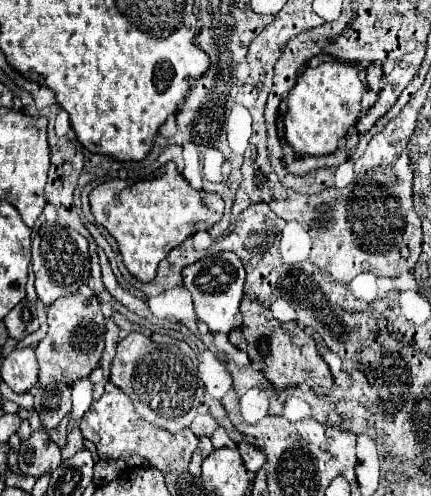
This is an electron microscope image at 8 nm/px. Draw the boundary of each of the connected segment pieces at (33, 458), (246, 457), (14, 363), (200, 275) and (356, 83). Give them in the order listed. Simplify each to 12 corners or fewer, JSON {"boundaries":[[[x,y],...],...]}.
{"boundaries":[[[45,426],[19,448],[19,468],[29,476],[53,472],[61,448]],[[241,442],[243,464],[257,472],[265,464],[265,454],[255,446]],[[13,350],[1,378],[15,392],[39,380],[35,350]],[[233,252],[183,270],[211,332],[239,328],[245,270]],[[353,64],[307,68],[287,96],[285,140],[333,154],[365,86]]]}

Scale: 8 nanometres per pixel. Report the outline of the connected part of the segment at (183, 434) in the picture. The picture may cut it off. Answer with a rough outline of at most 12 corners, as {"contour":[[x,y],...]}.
{"contour":[[111,382],[81,418],[99,456],[185,472],[199,438],[137,416]]}

